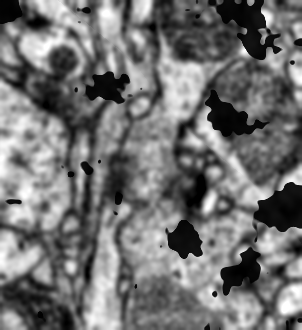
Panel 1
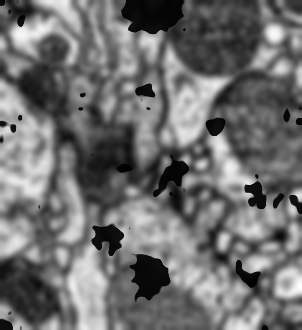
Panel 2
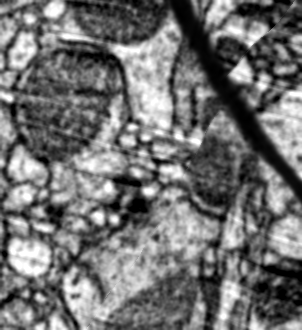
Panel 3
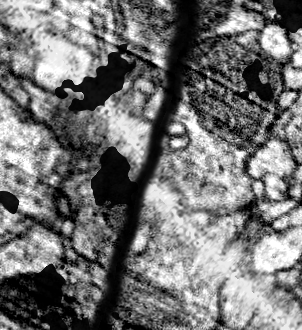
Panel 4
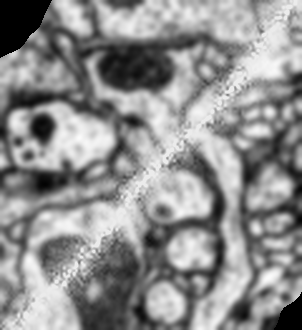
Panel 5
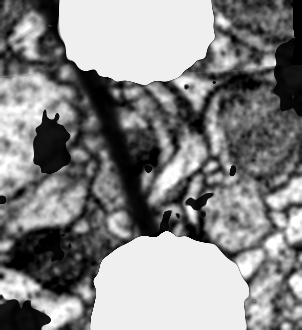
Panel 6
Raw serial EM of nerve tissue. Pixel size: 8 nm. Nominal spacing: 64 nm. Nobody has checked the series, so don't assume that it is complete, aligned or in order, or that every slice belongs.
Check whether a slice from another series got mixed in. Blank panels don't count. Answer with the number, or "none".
5

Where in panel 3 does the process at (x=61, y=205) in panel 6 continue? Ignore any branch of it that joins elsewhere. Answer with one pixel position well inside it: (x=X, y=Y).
(x=293, y=240)

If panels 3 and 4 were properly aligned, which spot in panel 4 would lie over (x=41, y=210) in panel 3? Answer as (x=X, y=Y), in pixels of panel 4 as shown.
(x=266, y=207)

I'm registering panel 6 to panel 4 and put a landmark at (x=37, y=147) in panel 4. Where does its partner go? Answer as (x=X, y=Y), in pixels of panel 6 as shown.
(x=60, y=104)

